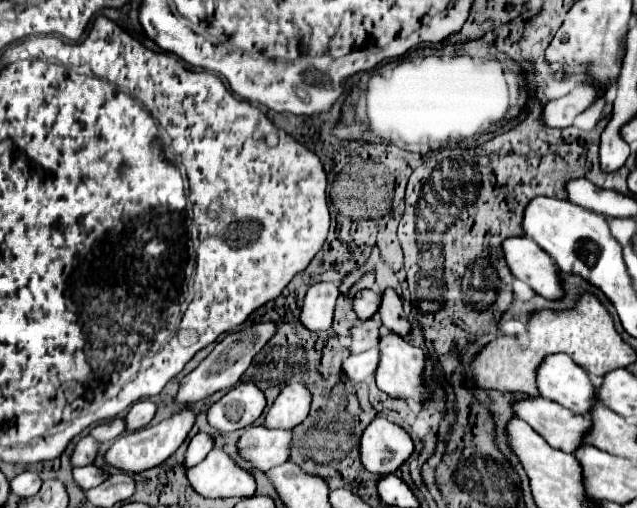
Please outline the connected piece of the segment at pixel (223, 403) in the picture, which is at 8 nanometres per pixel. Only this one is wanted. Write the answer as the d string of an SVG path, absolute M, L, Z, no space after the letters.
M239 383L211 405L207 413L209 425L221 433L249 427L263 413L265 403L265 395L259 387L253 383Z

